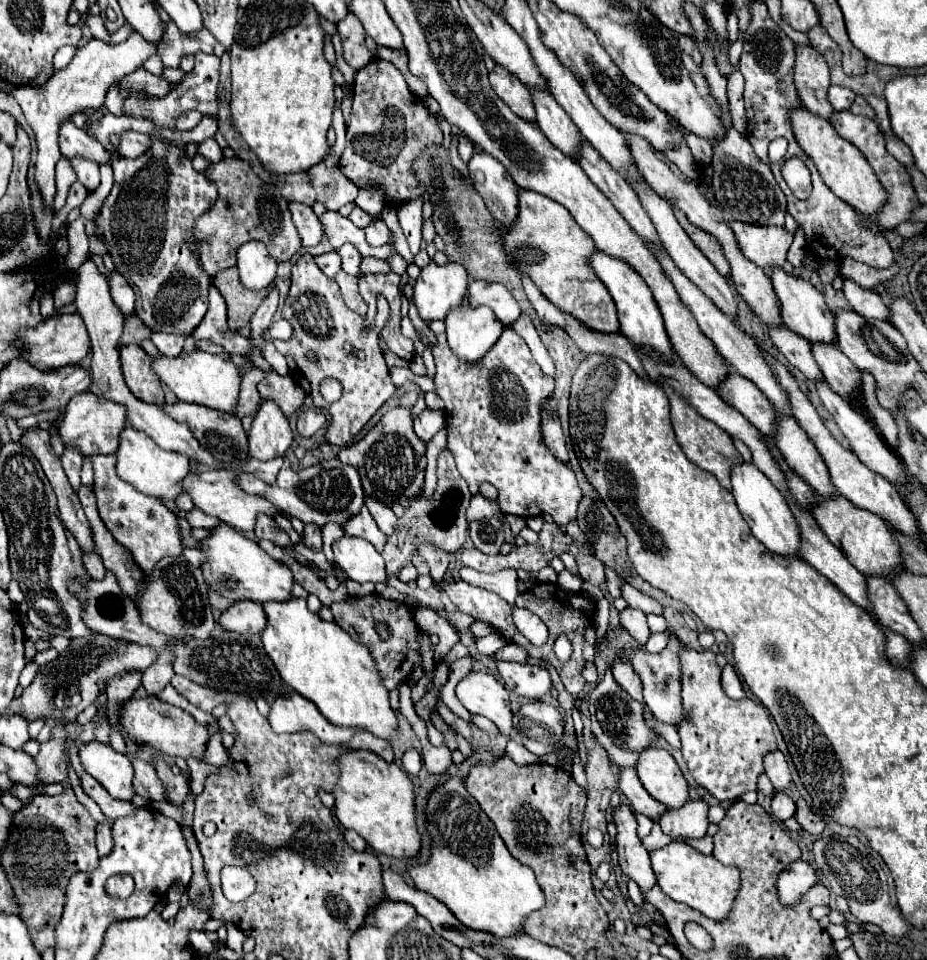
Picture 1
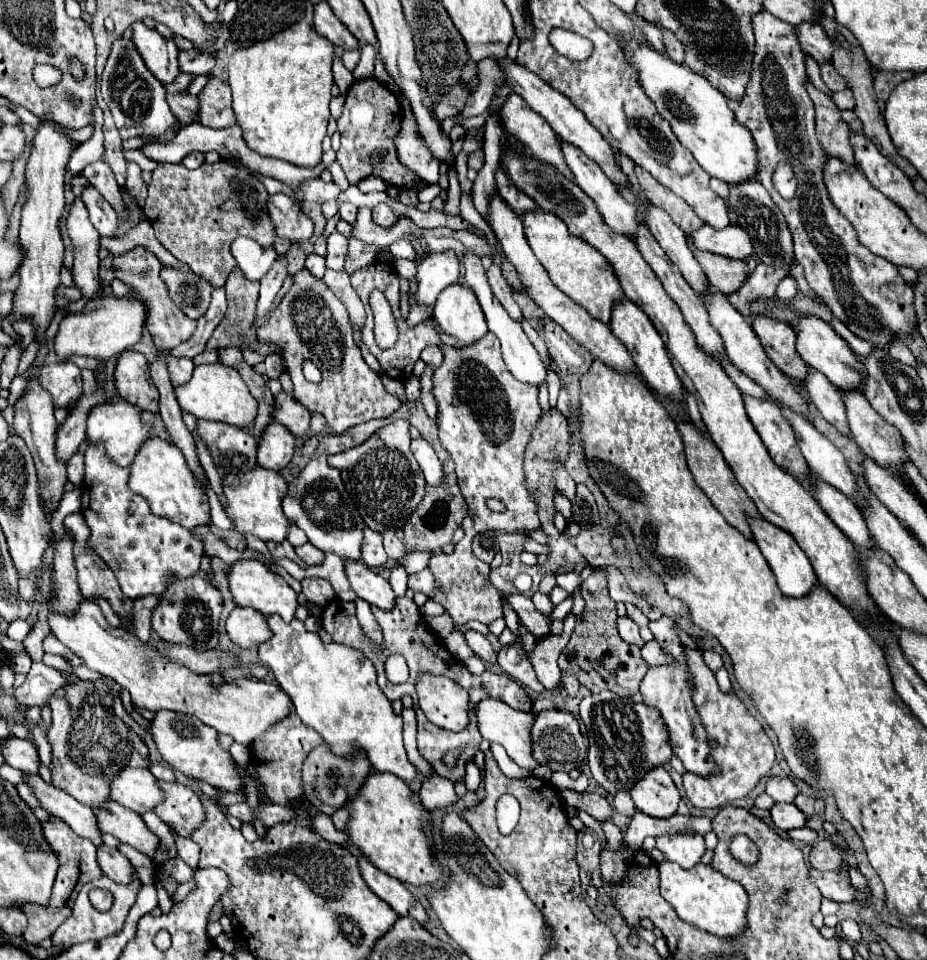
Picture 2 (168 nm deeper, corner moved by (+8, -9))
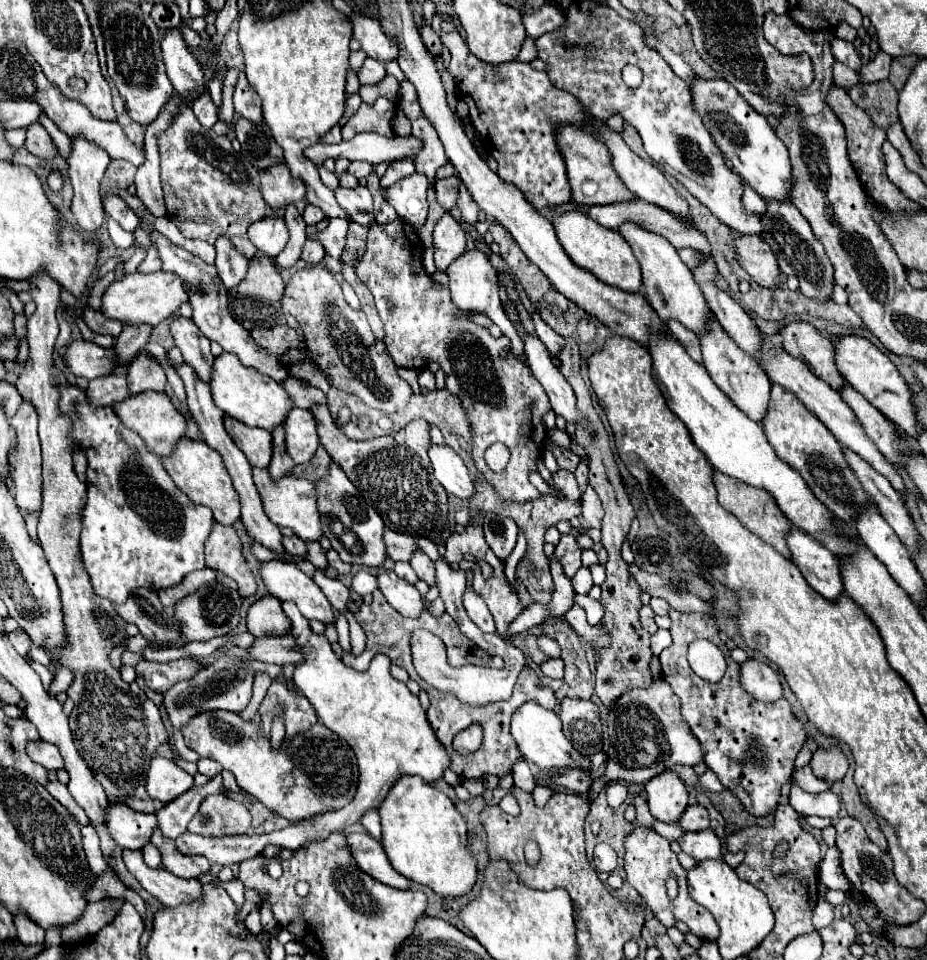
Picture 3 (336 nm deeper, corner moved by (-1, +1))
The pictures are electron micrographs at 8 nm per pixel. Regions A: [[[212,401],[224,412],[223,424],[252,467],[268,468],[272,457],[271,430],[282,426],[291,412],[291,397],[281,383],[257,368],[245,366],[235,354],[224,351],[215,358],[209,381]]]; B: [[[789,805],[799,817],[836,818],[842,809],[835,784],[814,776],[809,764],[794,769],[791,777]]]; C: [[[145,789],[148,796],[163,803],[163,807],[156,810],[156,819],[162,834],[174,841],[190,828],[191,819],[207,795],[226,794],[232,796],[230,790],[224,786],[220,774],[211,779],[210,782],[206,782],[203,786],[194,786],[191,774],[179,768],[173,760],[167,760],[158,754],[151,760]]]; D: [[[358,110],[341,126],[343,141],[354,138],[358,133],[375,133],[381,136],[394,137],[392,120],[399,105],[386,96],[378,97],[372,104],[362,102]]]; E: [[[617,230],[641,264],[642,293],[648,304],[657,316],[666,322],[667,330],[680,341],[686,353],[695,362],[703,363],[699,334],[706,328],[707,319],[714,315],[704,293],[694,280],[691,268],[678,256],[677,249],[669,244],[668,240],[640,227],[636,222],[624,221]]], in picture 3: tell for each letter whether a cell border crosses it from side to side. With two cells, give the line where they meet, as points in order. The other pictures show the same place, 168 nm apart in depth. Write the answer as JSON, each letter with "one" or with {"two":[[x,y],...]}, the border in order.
{"A":{"two":[[225,415],[230,415],[248,425],[270,431]]},"B":{"two":[[792,784],[796,784],[802,790],[808,792],[825,791],[831,787],[833,788]]},"C":{"two":[[193,786],[178,795],[163,803]]},"D":"one","E":{"two":[[666,322],[673,317],[698,336]]}}

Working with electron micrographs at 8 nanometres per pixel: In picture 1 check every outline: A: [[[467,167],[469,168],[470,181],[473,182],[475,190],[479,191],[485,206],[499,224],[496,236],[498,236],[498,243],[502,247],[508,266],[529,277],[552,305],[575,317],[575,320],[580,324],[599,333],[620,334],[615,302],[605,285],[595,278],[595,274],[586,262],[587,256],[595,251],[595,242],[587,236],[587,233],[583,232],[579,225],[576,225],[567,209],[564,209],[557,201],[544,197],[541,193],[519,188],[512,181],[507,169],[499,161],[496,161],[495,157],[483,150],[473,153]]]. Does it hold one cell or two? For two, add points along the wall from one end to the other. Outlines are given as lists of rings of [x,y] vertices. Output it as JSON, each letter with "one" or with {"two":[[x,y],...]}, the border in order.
{"A":{"two":[[519,188],[516,194],[517,211],[514,219],[509,225],[499,227]]}}

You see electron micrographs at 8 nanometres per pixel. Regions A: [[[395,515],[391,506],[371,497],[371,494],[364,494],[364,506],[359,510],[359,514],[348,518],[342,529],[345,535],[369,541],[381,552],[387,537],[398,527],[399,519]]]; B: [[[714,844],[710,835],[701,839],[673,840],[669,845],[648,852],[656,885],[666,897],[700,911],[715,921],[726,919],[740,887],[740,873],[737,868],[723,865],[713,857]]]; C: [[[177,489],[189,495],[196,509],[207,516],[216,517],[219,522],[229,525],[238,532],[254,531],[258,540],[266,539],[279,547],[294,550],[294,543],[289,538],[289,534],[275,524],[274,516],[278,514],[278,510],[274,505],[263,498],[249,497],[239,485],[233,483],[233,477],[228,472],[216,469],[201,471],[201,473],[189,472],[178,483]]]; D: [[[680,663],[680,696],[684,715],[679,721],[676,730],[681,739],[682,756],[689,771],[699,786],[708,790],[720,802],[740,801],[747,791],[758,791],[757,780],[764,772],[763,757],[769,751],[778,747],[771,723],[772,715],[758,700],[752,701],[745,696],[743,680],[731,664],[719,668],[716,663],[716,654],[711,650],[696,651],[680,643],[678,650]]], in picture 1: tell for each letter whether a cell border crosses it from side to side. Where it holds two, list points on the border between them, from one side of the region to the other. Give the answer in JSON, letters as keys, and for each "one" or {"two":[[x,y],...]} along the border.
{"A":{"two":[[364,505],[377,527],[388,535]]},"B":{"two":[[679,840],[686,842],[703,853],[711,854]]},"C":{"two":[[273,518],[265,512],[260,512],[255,518],[254,530]]},"D":{"two":[[722,668],[720,678],[722,690],[733,699],[745,698]]}}

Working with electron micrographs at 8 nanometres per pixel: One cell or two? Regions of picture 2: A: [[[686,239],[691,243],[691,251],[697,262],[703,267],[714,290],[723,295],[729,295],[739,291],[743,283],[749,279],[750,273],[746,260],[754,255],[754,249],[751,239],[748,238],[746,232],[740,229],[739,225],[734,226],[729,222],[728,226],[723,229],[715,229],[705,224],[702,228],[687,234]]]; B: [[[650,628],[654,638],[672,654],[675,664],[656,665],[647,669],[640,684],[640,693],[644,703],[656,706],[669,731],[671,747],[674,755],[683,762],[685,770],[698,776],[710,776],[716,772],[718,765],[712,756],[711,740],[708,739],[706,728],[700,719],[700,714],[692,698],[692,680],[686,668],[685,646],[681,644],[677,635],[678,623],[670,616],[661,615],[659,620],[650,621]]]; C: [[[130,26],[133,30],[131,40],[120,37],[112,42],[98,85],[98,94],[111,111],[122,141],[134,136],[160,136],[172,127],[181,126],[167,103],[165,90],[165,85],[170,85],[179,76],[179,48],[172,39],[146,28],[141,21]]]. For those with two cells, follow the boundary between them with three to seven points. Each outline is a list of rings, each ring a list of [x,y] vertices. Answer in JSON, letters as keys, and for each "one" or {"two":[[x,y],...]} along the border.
{"A":{"two":[[691,246],[701,251],[710,251],[745,261]]},"B":"one","C":{"two":[[132,38],[132,42],[141,55],[146,67],[164,85]]}}

